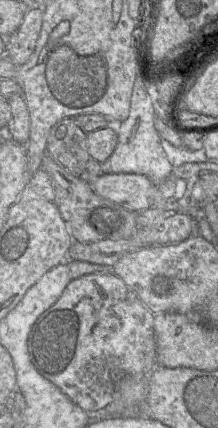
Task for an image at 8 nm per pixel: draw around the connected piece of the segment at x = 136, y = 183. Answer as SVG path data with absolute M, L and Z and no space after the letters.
M101 173L92 183L99 196L138 212L154 205L154 186L147 176L135 173Z

